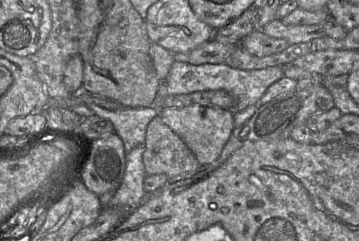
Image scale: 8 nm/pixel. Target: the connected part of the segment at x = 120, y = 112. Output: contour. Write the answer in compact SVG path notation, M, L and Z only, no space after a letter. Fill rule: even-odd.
M89 103L95 115L110 121L115 133L124 144L126 154L137 146L143 146L148 124L160 115L155 107L106 109L95 103Z

